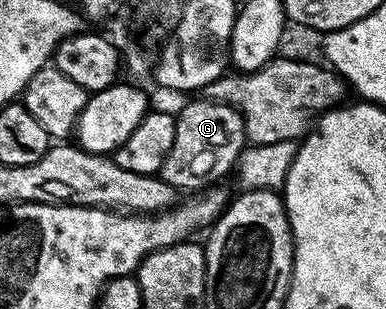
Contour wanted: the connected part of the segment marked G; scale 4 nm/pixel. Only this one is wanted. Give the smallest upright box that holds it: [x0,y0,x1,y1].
[158,98,248,194]

